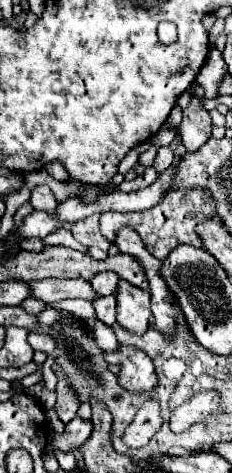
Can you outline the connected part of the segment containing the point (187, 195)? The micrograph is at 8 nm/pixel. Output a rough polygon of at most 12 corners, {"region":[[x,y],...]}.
{"region":[[172,189],[136,213],[108,211],[100,229],[114,241],[134,227],[156,259],[178,245],[202,247],[194,227],[216,215],[204,189]]}

